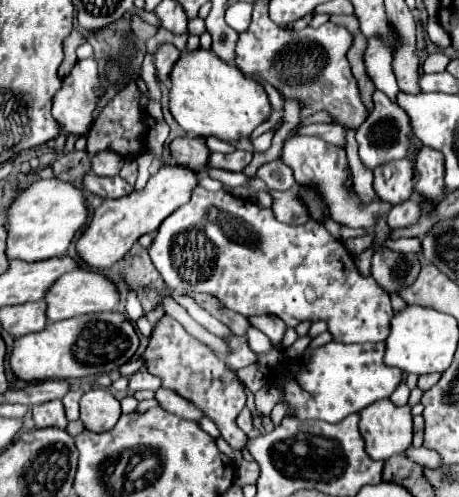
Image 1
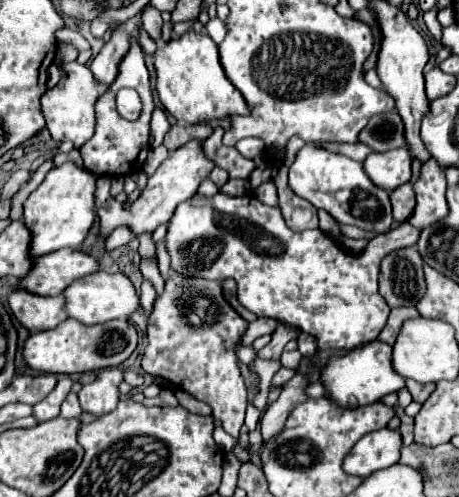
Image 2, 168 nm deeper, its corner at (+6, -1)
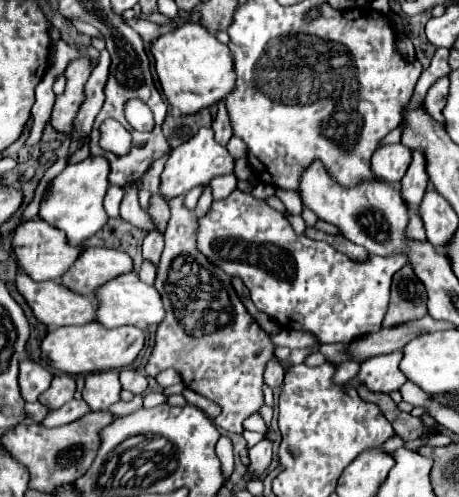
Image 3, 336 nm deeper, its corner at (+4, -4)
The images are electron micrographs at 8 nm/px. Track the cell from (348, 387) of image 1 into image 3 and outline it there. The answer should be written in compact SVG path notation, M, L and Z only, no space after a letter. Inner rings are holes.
M393 351L387 355L377 355L361 363L357 381L373 393L391 393L399 391L407 377L399 371L399 361L403 351Z

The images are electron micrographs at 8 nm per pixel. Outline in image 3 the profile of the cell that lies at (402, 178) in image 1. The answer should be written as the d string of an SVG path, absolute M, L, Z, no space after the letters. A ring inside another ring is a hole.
M397 143L379 147L371 159L371 171L385 183L399 183L411 165L411 149Z

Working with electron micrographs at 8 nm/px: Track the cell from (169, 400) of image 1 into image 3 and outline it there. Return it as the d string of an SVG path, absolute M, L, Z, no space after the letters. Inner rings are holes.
M224 433L221 434L217 441L215 451L221 462L221 468L226 477L226 481L228 481L233 473L235 464L232 441Z

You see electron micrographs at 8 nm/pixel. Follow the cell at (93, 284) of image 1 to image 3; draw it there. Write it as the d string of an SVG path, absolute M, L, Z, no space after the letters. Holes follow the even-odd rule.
M123 273L107 283L103 283L95 291L97 299L97 311L95 311L95 321L99 321L103 327L113 329L121 325L135 325L135 327L147 327L147 325L159 325L163 321L163 303L155 287L145 285L139 281L137 273Z

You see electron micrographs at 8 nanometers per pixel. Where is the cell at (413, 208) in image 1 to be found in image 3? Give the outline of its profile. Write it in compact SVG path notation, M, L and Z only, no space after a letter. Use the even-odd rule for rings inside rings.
M419 151L413 153L413 163L407 171L407 175L401 179L399 189L401 189L401 197L403 201L409 205L419 205L427 187L427 171L425 171L425 163L423 163L423 155Z

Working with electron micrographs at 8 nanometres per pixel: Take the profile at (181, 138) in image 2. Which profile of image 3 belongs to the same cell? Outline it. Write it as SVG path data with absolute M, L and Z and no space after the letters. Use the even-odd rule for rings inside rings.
M199 111L199 115L167 115L163 121L163 135L175 149L195 137L201 127L211 127L209 111Z

